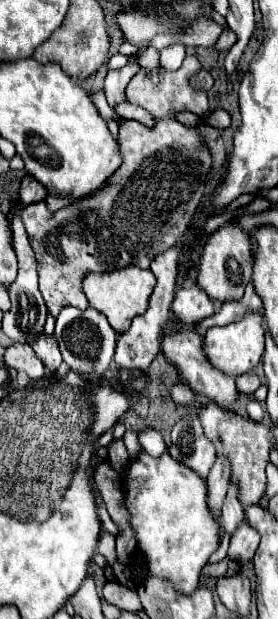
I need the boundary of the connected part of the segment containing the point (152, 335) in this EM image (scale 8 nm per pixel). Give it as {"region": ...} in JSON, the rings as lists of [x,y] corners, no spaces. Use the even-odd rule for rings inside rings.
{"region":[[[170,248],[164,254],[156,256],[150,264],[152,274],[156,276],[158,284],[150,296],[150,306],[142,316],[136,316],[132,320],[132,326],[128,332],[124,332],[116,344],[116,354],[114,354],[114,362],[118,366],[120,372],[134,372],[134,370],[148,370],[148,366],[152,364],[152,360],[158,356],[160,352],[160,340],[166,332],[166,328],[170,328],[170,306],[174,302],[174,292],[176,292],[176,274],[178,274],[178,248]]]}

